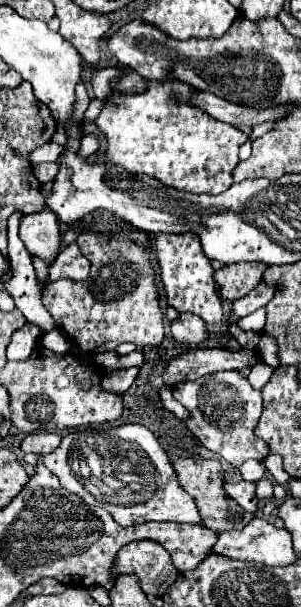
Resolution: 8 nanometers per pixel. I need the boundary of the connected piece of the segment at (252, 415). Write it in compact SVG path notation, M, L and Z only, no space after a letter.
M240 371L212 373L196 381L178 383L172 387L172 395L192 413L192 419L186 421L188 429L206 449L218 453L230 465L240 467L248 459L262 461L270 453L268 445L254 435L262 411L262 395L250 387L248 379Z

